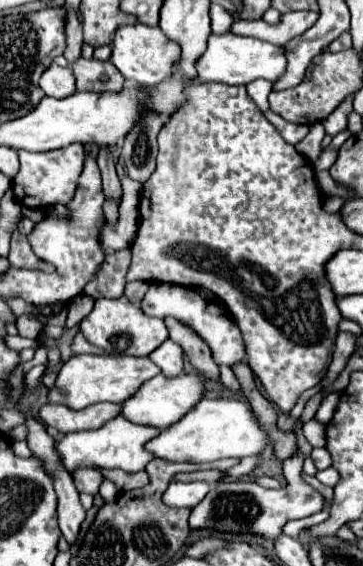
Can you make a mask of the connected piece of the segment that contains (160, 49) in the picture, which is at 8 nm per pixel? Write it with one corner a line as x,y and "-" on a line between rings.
143,23
119,27
115,31
111,49
113,49
111,61
123,73
123,77
143,87
155,87
167,77
171,77
173,65
181,57
181,47
175,41
169,41
159,27
149,27

